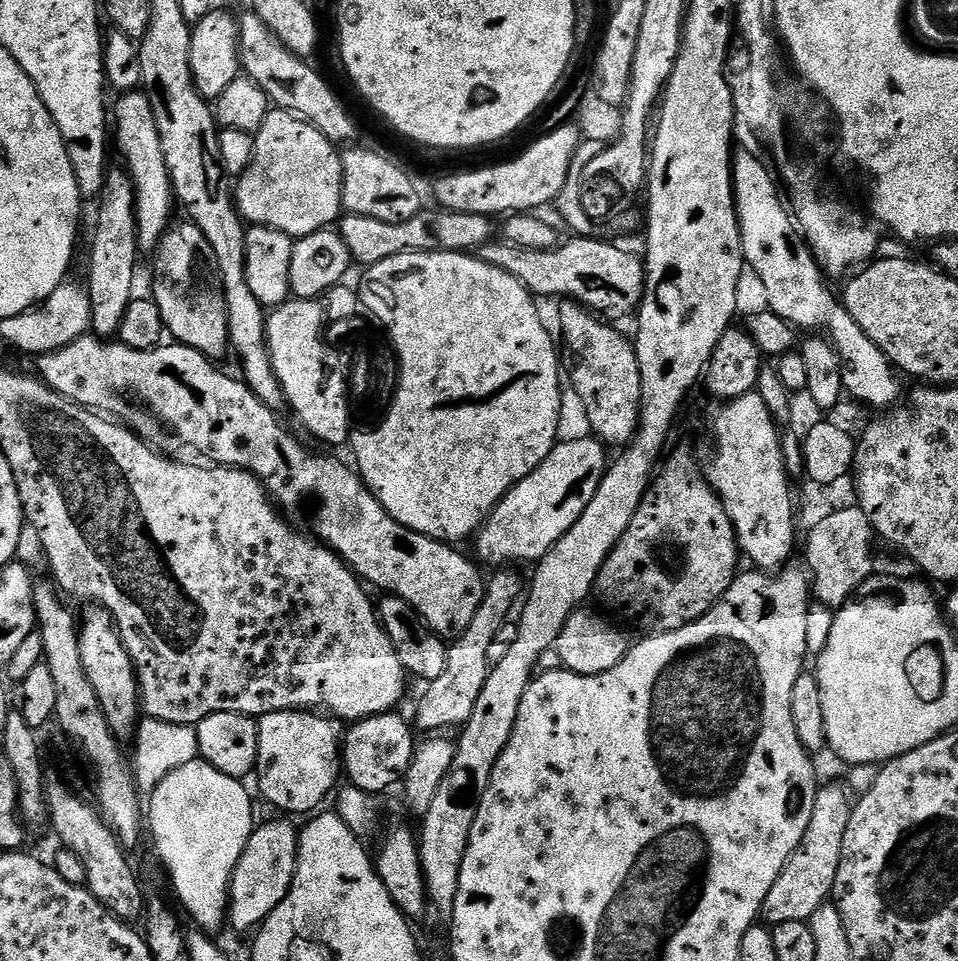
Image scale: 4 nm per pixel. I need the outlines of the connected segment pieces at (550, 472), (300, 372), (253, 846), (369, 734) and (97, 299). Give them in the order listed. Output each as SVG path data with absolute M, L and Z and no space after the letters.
M595 438L587 439L561 439L529 476L501 498L474 536L481 565L504 566L507 560L538 562L578 522L610 463L605 445Z
M337 286L327 293L323 299L297 300L289 298L284 304L271 309L268 317L268 353L274 366L274 374L278 378L287 407L296 411L298 419L312 436L317 436L324 444L344 444L350 440L348 436L348 419L350 413L344 408L344 383L340 381L340 372L336 368L336 360L320 348L320 340L316 340L316 332L320 332L320 320L325 314L331 316L348 316L354 312L354 302L358 296L345 286Z
M288 818L272 820L269 824L253 827L252 836L238 858L238 866L228 885L228 907L226 920L240 932L251 933L259 929L264 919L276 909L278 902L286 898L296 873L296 858L300 855L300 838L297 825L292 825Z
M399 711L383 712L365 720L355 721L352 728L342 736L342 768L346 773L347 783L363 792L381 794L387 788L401 783L407 768L411 764L412 755L418 743L417 737L412 737L414 728L399 716Z
M123 167L114 168L104 177L104 190L98 200L100 213L92 232L92 249L88 252L86 291L92 311L90 332L97 338L112 338L119 333L126 306L134 299L136 254L142 250L136 237L136 191L132 178Z

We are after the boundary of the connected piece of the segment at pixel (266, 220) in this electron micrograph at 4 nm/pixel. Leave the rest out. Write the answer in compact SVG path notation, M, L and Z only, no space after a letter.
M283 110L269 111L266 122L262 122L254 139L256 145L250 166L234 184L236 210L241 217L249 225L277 228L293 238L331 229L342 216L340 199L344 185L344 161L337 145L331 144L313 124Z

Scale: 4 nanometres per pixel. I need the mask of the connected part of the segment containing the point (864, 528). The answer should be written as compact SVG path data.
M854 505L846 508L846 510L834 512L827 519L823 519L819 525L807 531L805 538L806 562L804 564L809 574L813 597L817 603L821 603L832 610L838 610L841 605L847 603L853 597L859 584L875 573L876 568L874 568L874 562L870 558L874 533L869 518L859 508L859 505Z

